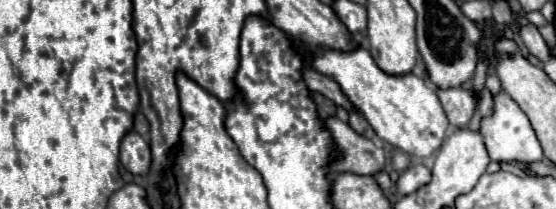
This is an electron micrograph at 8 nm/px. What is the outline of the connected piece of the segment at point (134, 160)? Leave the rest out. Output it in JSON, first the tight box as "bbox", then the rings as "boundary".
{"bbox":[120,131,150,175],"boundary":[[[130,131],[122,139],[122,145],[120,145],[120,163],[132,175],[146,175],[146,171],[148,171],[148,167],[150,167],[150,145],[136,131]]]}

